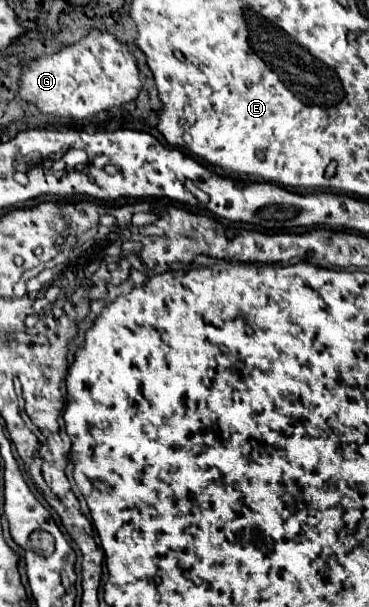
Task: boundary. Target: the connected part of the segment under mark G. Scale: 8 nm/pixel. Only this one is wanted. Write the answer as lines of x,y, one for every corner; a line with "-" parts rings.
91,28
79,42
27,62
19,76
17,94
41,114
81,122
111,108
125,108
139,96
143,84
137,58
129,52
127,44
111,32
103,34
101,30

